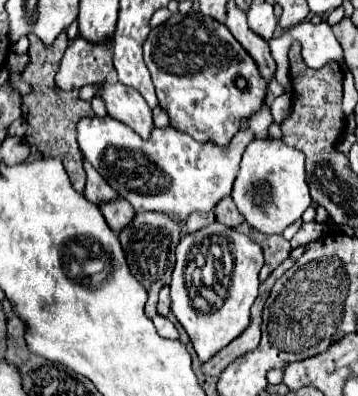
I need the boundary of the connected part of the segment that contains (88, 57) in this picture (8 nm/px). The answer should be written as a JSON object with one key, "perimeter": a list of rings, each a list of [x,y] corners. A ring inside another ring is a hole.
{"perimeter":[[[77,37],[73,45],[67,47],[59,71],[57,85],[63,91],[83,87],[89,83],[101,83],[113,71],[113,51],[111,47],[91,45],[85,39]]]}

